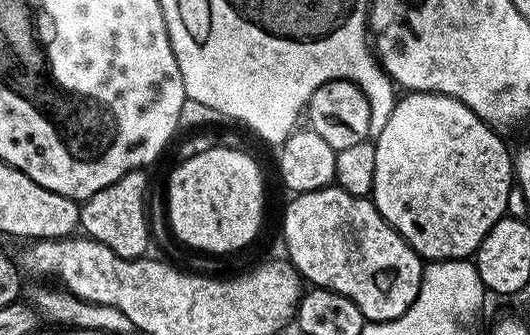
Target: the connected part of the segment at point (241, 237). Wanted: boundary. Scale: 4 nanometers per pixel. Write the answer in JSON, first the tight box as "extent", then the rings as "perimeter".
{"extent":[168,148,264,252],"perimeter":[[[204,148],[184,160],[172,172],[168,180],[168,220],[172,223],[172,232],[184,244],[197,248],[200,252],[236,252],[244,248],[260,232],[260,223],[264,220],[264,176],[260,173],[260,164],[248,152],[240,148]]]}

